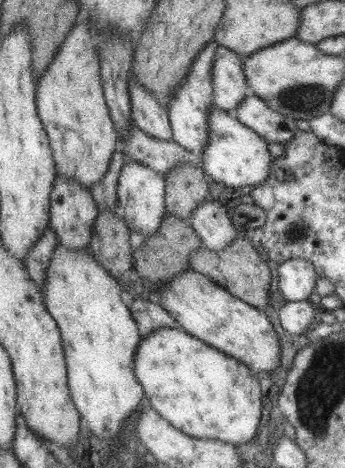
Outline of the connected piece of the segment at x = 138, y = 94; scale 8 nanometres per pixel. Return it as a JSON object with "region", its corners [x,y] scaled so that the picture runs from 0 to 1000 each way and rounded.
{"region":[[[383,158],[368,169],[368,197],[383,263],[443,297],[496,297],[481,229],[470,222],[481,214],[449,212],[443,199],[409,186],[409,177]]]}

